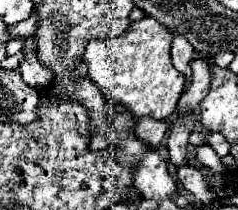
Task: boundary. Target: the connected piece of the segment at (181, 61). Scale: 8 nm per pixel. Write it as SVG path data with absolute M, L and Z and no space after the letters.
M173 34L173 48L171 48L171 58L173 58L173 66L185 74L185 86L189 86L191 82L191 66L189 62L193 60L193 46L181 38L179 34Z

